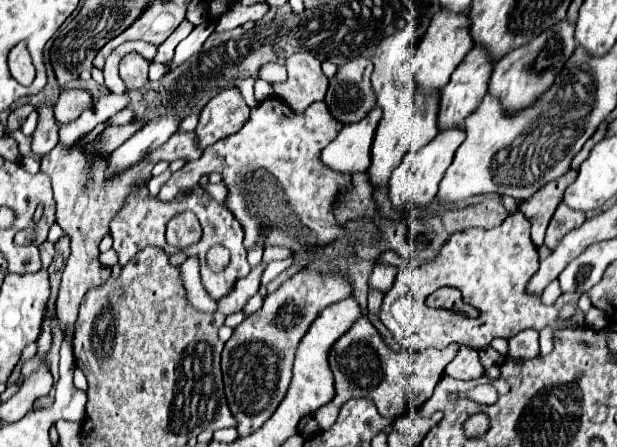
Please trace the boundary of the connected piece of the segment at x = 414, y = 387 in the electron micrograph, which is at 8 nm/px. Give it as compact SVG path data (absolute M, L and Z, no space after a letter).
M363 315L353 323L353 327L345 335L341 335L333 343L329 351L329 369L333 371L333 379L335 379L335 399L331 399L329 405L321 407L315 413L319 429L327 431L337 421L341 405L345 405L349 399L365 397L375 403L381 417L389 417L389 419L407 415L409 407L411 411L415 411L433 395L437 381L443 377L449 359L453 359L457 351L459 351L457 343L451 343L445 349L427 347L425 351L419 353L391 351L379 337L369 317Z

